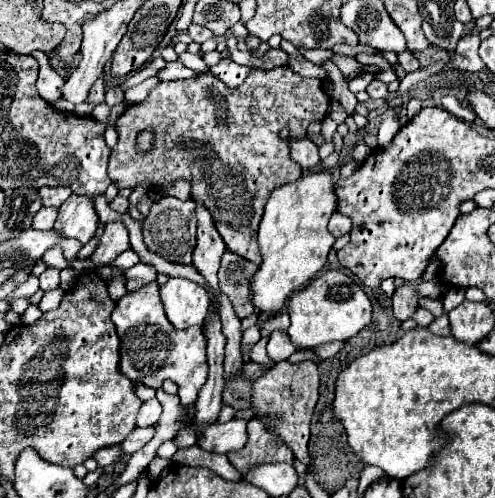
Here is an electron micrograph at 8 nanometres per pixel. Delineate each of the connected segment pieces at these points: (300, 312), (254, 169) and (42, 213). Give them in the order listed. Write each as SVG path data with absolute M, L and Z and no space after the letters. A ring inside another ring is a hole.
M326 271L302 291L296 291L288 303L290 341L300 349L314 349L328 341L342 341L362 331L372 317L372 303L364 289L342 271Z
M288 65L274 69L252 69L246 81L240 87L230 89L214 75L202 75L196 79L184 81L162 81L146 101L128 105L126 111L116 119L118 145L112 149L108 175L118 187L138 187L150 185L152 189L162 189L174 181L188 181L192 185L190 199L200 201L214 219L218 233L222 235L226 247L240 257L260 263L258 253L258 223L264 213L264 205L268 201L270 191L274 187L282 187L284 183L294 183L302 177L302 169L290 157L290 143L294 139L306 137L306 127L310 123L322 123L330 107L326 93L322 93L320 79L306 79L294 73ZM288 127L288 139L280 139L280 131ZM142 131L150 131L154 135L154 147L150 151L140 153L136 149L138 135Z
M42 207L36 217L34 217L34 223L32 227L34 229L52 229L54 223L56 223L56 215L58 215L58 209L56 207Z

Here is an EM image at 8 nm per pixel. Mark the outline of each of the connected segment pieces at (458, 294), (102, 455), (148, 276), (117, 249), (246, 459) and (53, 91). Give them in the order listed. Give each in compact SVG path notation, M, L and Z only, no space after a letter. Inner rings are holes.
M453 287L445 294L443 300L444 313L448 314L454 307L464 301L465 290L465 288Z
M118 445L116 447L104 447L104 449L100 449L100 451L94 453L94 459L96 459L96 463L100 467L114 465L114 463L120 461L120 457L122 457L122 453L120 453L120 447Z
M138 263L134 267L130 267L126 271L126 289L128 291L136 291L140 289L144 283L150 283L156 279L156 269L152 265L146 265L146 263Z
M108 223L98 249L90 255L90 261L96 267L104 267L112 263L126 249L130 249L130 239L128 239L128 229L124 227L124 223Z
M256 419L248 421L248 443L240 451L228 453L228 459L242 475L264 463L294 463L292 451Z
M32 51L30 55L36 57L38 63L40 63L40 75L38 75L38 81L36 81L36 87L38 87L40 97L46 99L48 103L56 101L56 99L60 97L60 89L62 89L62 85L64 85L64 79L62 79L56 71L50 69L50 65L48 65L48 57L46 57L44 53L40 53L40 51Z

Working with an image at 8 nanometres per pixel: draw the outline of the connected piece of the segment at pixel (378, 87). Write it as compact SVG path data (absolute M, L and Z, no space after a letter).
M374 79L370 85L368 85L368 95L372 97L372 99L386 99L386 95L388 95L388 87L386 87L386 83L384 81L378 81L378 79Z

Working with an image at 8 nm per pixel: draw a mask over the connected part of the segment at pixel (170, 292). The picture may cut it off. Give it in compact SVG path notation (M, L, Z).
M170 277L168 283L160 287L160 295L166 309L166 317L176 329L204 325L204 317L210 307L210 297L202 285L180 277Z

